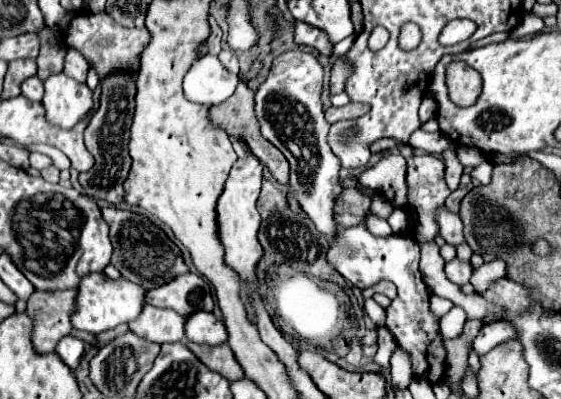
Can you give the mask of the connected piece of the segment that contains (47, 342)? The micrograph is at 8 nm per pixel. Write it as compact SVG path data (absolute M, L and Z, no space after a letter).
M77 289L67 291L35 291L27 299L27 315L33 321L31 339L39 353L51 353L55 343L69 335L69 313L73 311Z

